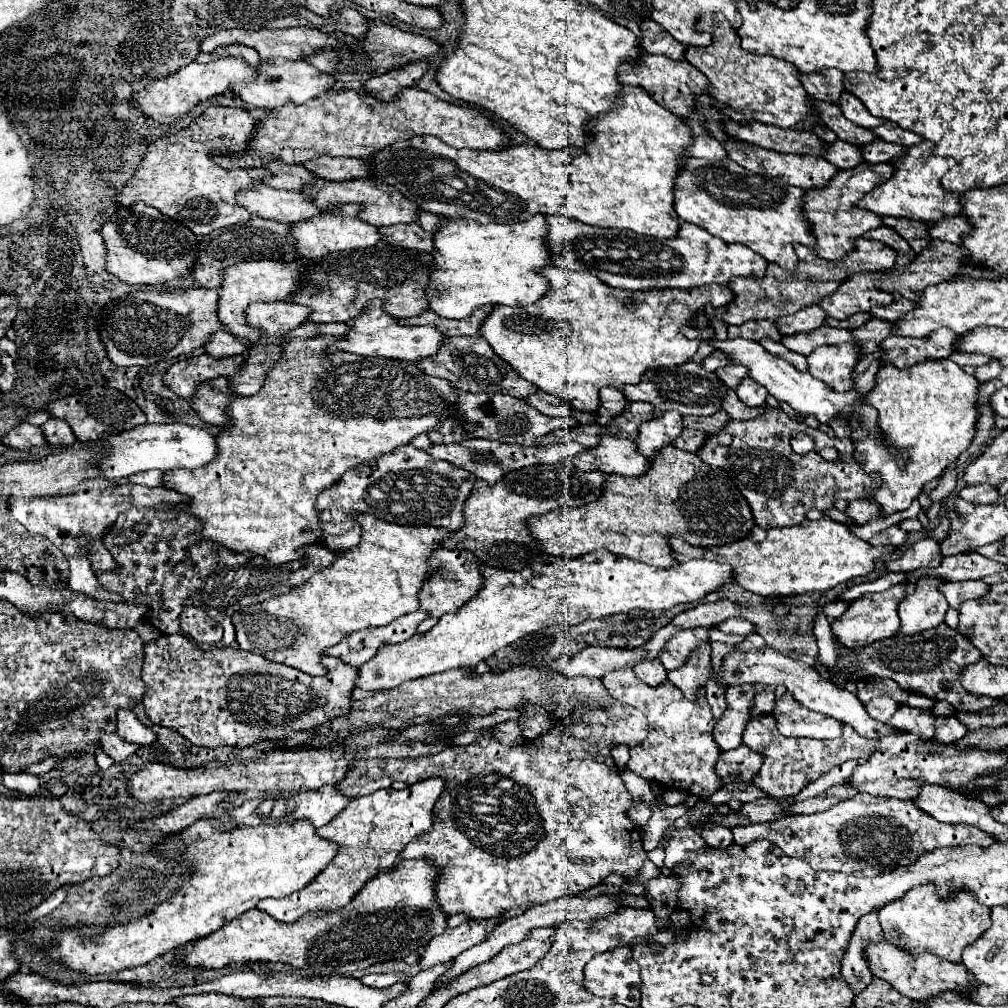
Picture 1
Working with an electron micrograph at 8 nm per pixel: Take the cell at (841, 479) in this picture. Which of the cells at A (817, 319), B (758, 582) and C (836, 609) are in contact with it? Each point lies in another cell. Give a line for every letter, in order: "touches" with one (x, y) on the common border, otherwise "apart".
A: apart
B: touches (781, 526)
C: apart

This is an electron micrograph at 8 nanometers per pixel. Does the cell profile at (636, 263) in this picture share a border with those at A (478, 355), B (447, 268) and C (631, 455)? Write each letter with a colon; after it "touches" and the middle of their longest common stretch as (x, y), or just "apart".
A: apart
B: touches (548, 240)
C: apart

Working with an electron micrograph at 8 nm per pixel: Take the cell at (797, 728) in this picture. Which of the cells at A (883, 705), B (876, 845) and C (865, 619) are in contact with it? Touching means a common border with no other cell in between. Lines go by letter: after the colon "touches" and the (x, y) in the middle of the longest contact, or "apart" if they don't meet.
A: apart
B: apart
C: apart

